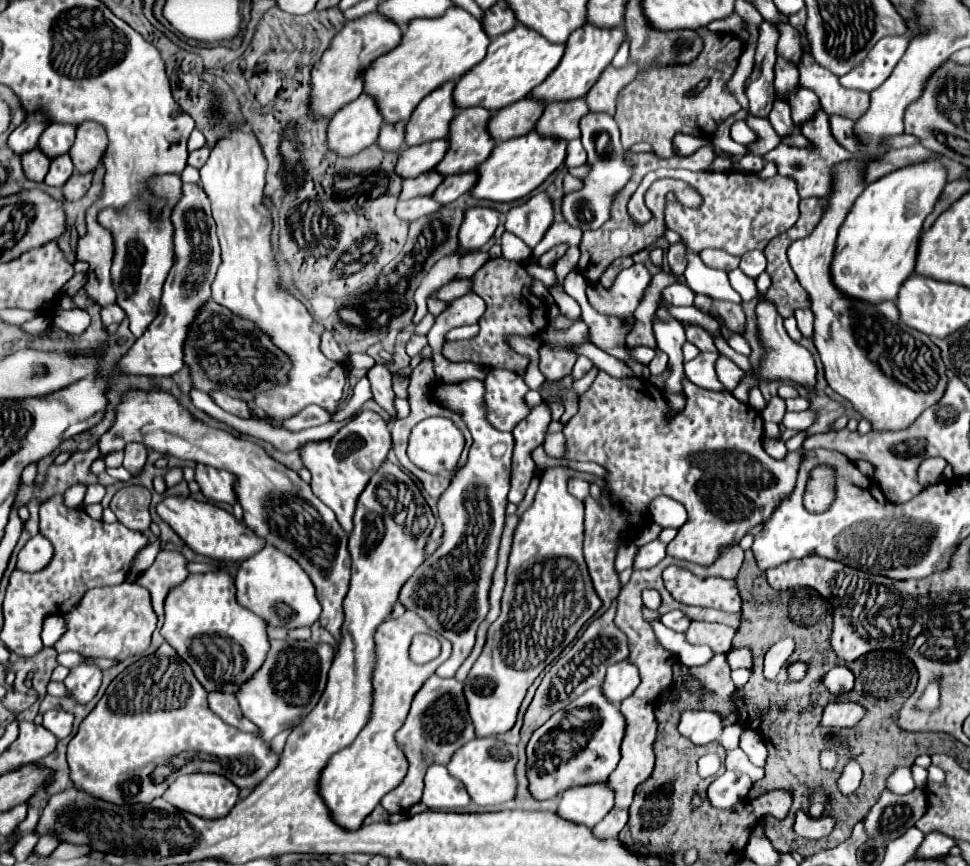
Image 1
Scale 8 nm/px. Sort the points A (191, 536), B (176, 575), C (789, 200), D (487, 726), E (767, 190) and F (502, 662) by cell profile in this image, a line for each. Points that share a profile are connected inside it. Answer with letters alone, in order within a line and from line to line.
A
B
C E
D F

